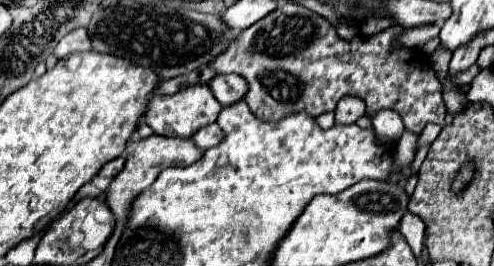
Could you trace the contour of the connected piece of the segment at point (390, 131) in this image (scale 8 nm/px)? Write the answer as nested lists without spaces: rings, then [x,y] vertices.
[[[378,111],[374,117],[372,117],[372,125],[374,125],[374,131],[376,131],[376,137],[382,141],[382,143],[392,143],[392,141],[398,141],[400,135],[404,133],[404,123],[402,123],[402,117],[396,113],[396,111]]]

